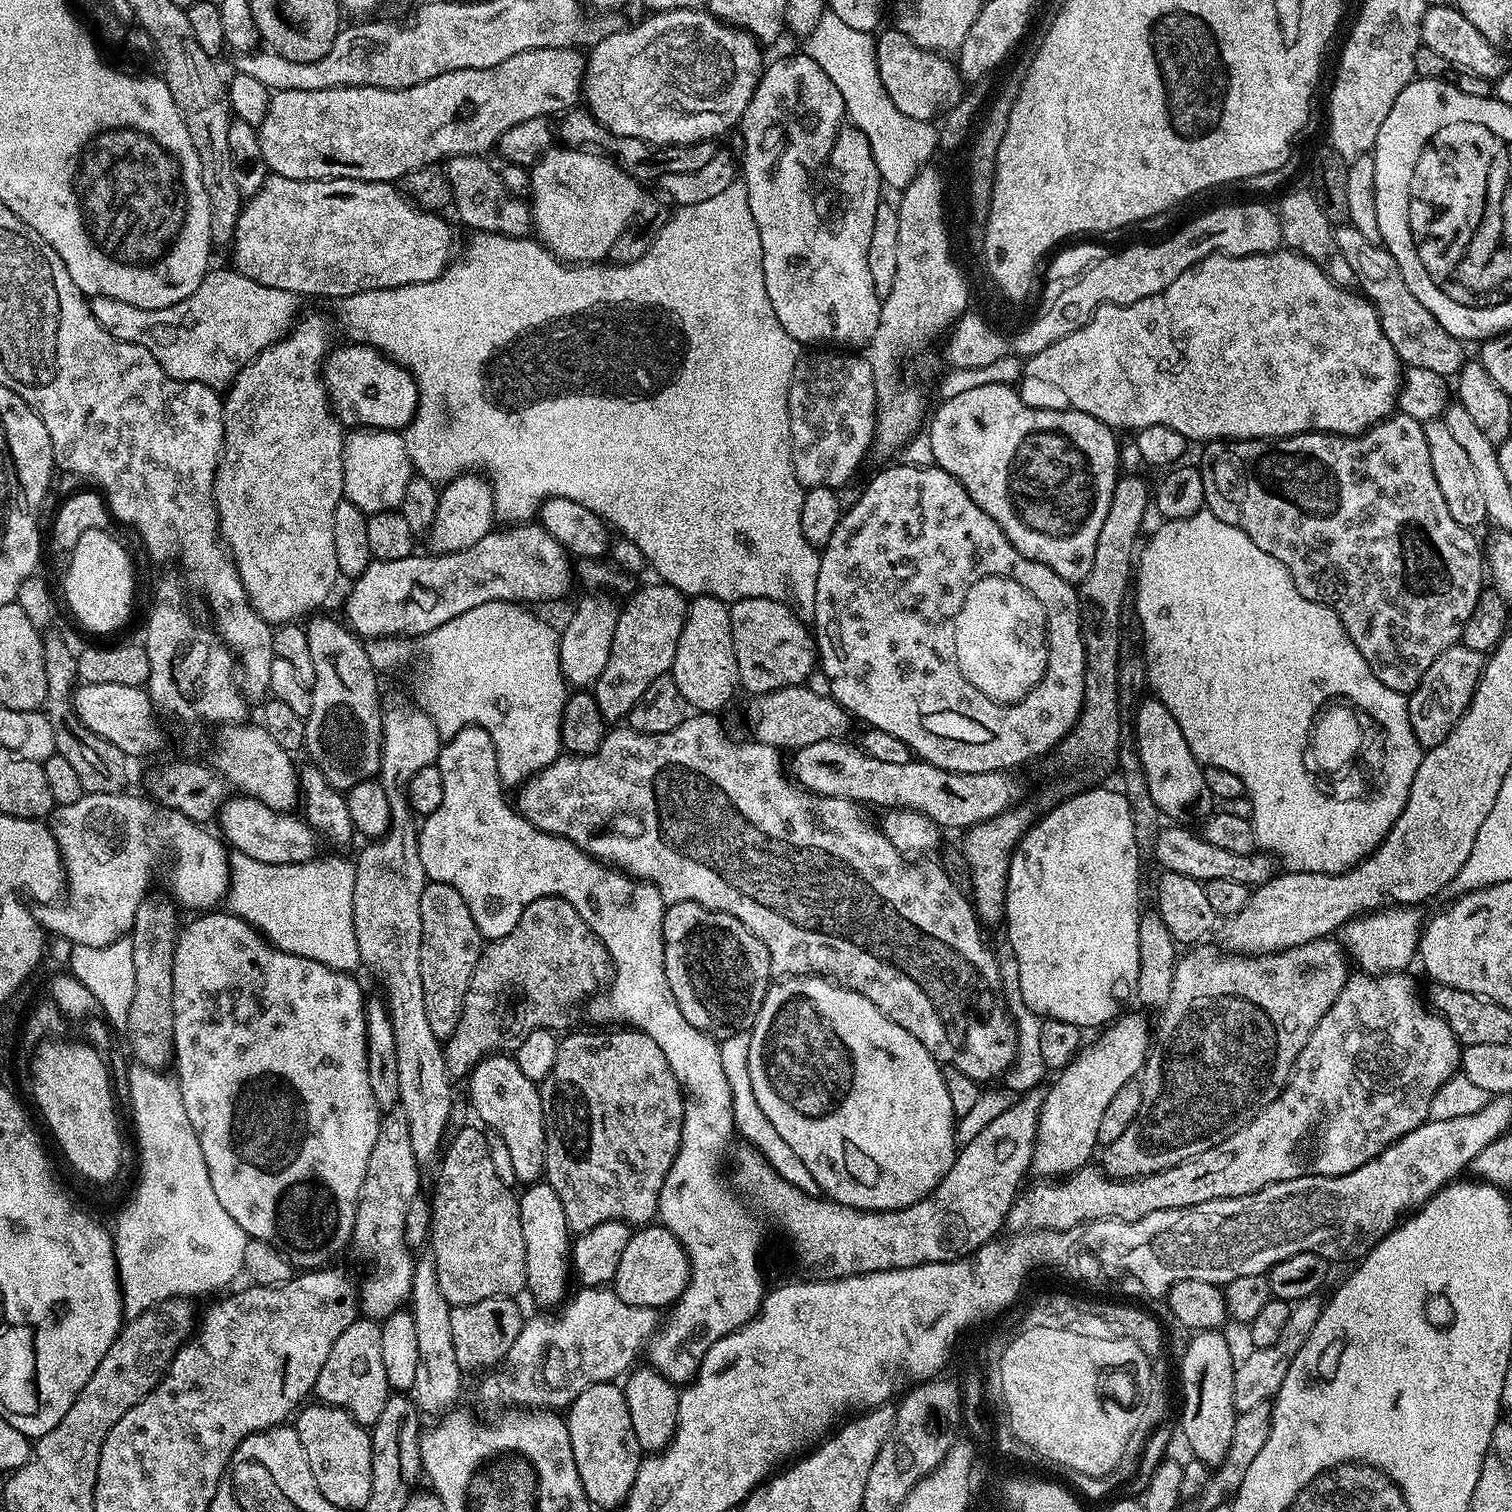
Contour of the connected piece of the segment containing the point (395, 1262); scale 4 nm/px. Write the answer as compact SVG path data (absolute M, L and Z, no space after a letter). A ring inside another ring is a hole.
M399 1106L387 1109L380 1117L378 1142L374 1142L370 1166L366 1166L350 1241L353 1249L356 1247L360 1252L368 1252L372 1259L372 1269L358 1288L358 1308L367 1319L385 1320L405 1307L412 1295L417 1257L407 1246L406 1214L410 1202L421 1191L420 1172L422 1165L416 1161L410 1147L410 1118L406 1118L406 1110Z

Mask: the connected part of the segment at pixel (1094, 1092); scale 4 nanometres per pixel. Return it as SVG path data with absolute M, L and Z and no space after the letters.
M1124 1014L1111 1021L1100 1034L1089 1048L1088 1045L1081 1047L1076 1057L1065 1068L1059 1069L1057 1076L1060 1077L1044 1092L1030 1167L1033 1173L1036 1171L1040 1175L1037 1177L1063 1178L1069 1172L1085 1167L1091 1161L1088 1159L1091 1158L1092 1151L1097 1151L1098 1126L1102 1122L1102 1114L1110 1103L1110 1098L1114 1098L1114 1094L1120 1087L1126 1086L1126 1082L1141 1075L1150 1051L1150 1028L1148 1032L1147 1022L1140 1016Z

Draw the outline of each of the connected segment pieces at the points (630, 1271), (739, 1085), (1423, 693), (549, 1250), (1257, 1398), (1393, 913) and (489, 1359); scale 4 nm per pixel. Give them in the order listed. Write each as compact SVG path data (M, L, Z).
M640 1226L633 1231L630 1242L626 1242L626 1251L610 1287L622 1302L630 1302L630 1306L664 1310L675 1304L686 1290L688 1269L688 1256L673 1232L663 1226Z
M739 1032L733 1036L725 1036L719 1041L719 1045L722 1070L726 1073L726 1080L730 1082L730 1098L734 1110L736 1132L744 1135L748 1139L745 1141L760 1151L766 1158L766 1162L770 1162L770 1166L774 1166L776 1173L782 1178L786 1178L786 1182L790 1182L790 1186L798 1186L798 1190L819 1197L821 1191L818 1182L814 1182L814 1174L810 1174L810 1170L806 1170L802 1158L798 1158L798 1154L794 1154L791 1146L786 1146L786 1142L780 1137L778 1130L774 1130L770 1118L766 1118L766 1114L762 1114L762 1106L758 1106L753 1079L750 1078L750 1038L748 1033Z
M1462 643L1448 648L1434 662L1430 670L1422 674L1422 682L1407 697L1410 726L1418 738L1421 749L1427 750L1438 746L1450 734L1450 730L1460 720L1460 715L1468 708L1478 682L1480 672L1484 669L1485 653L1470 650Z
M547 1182L529 1184L519 1193L520 1217L522 1218L522 1238L526 1238L526 1274L528 1282L527 1291L544 1306L563 1305L568 1292L568 1276L570 1280L570 1257L572 1255L573 1233L566 1222L566 1214L562 1210L562 1202L558 1202L558 1194Z
M1317 1294L1295 1301L1290 1307L1290 1318L1286 1318L1286 1326L1282 1326L1282 1334L1278 1334L1278 1342L1274 1342L1274 1346L1252 1348L1249 1356L1237 1363L1234 1374L1234 1406L1237 1413L1267 1404L1278 1394L1282 1378L1286 1378L1286 1370L1290 1370L1290 1362L1294 1362L1294 1354L1302 1350L1306 1338L1310 1338L1310 1330L1314 1330L1314 1322L1318 1322L1326 1303L1325 1297L1322 1297Z
M1385 906L1343 924L1338 939L1350 953L1351 959L1360 963L1359 969L1369 976L1403 972L1409 967L1407 964L1418 956L1422 931L1420 911L1416 906Z
M495 1296L453 1307L450 1330L454 1337L454 1354L458 1354L458 1366L465 1373L476 1372L479 1368L495 1369L507 1357L510 1346L514 1346L518 1334L524 1329L526 1319L516 1302L510 1296Z

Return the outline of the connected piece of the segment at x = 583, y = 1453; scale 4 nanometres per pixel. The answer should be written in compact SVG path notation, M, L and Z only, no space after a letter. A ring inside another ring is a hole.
M619 1383L595 1384L582 1394L566 1412L570 1446L574 1450L574 1462L582 1478L588 1500L597 1509L619 1509L634 1486L642 1449L638 1438L634 1438L634 1425L630 1422L630 1410Z

